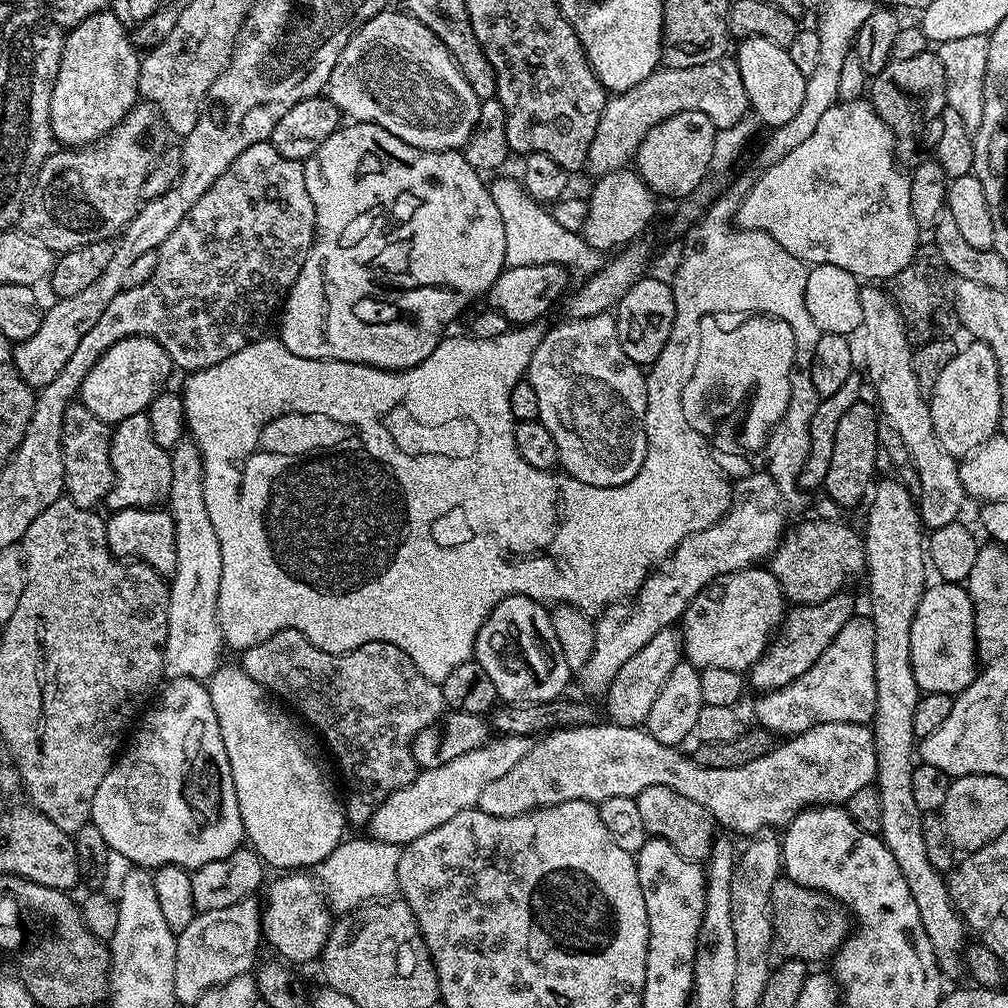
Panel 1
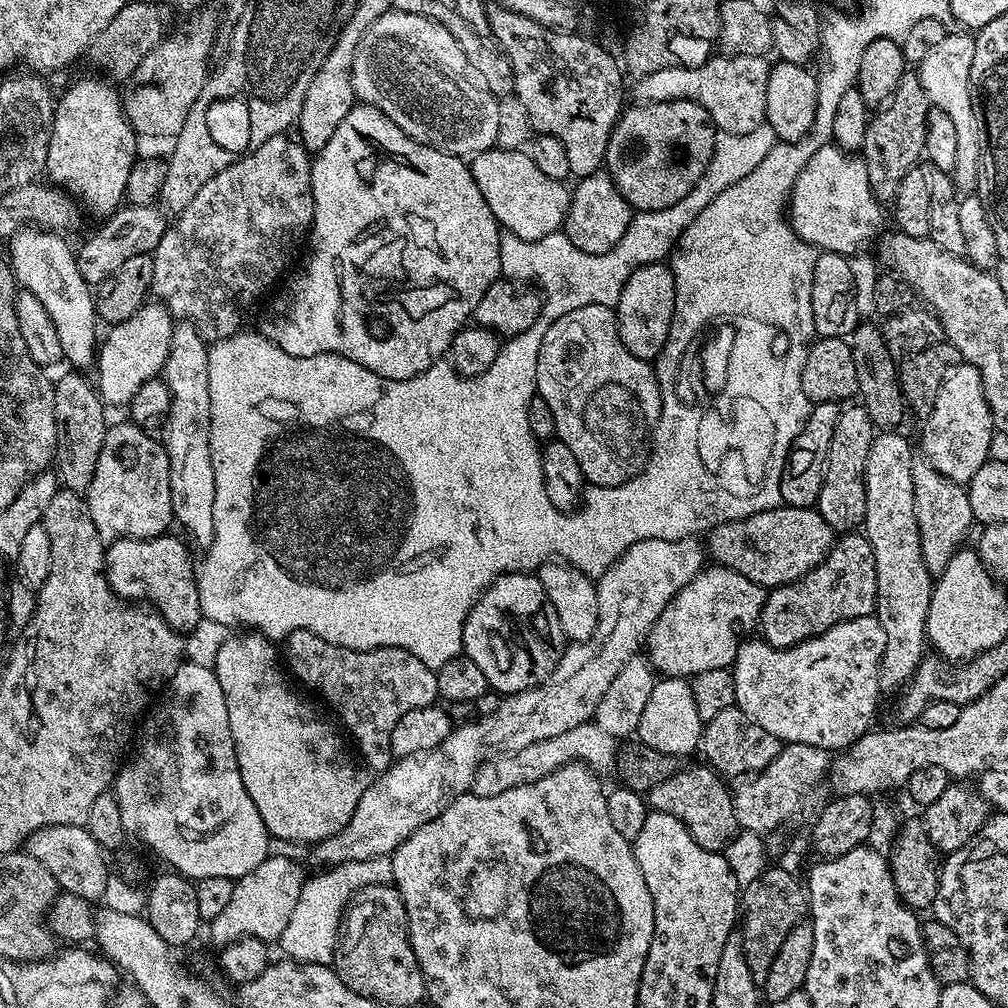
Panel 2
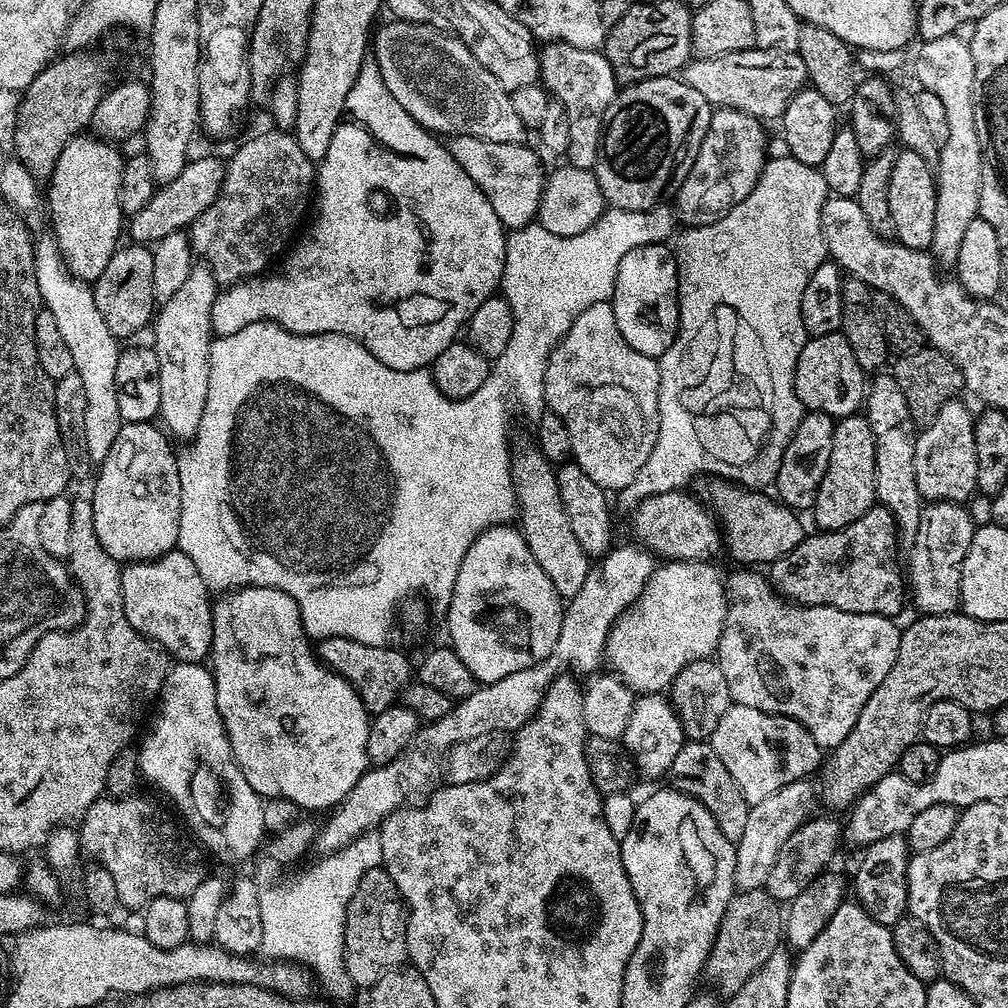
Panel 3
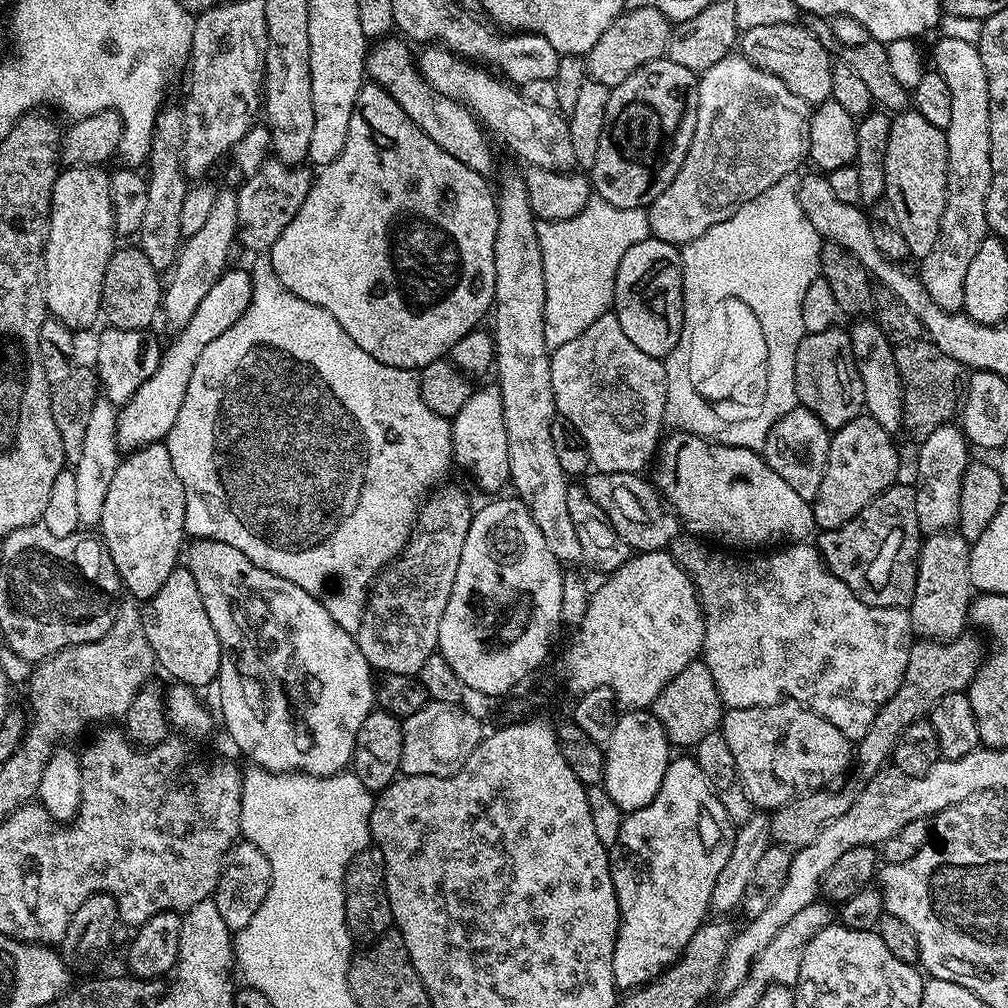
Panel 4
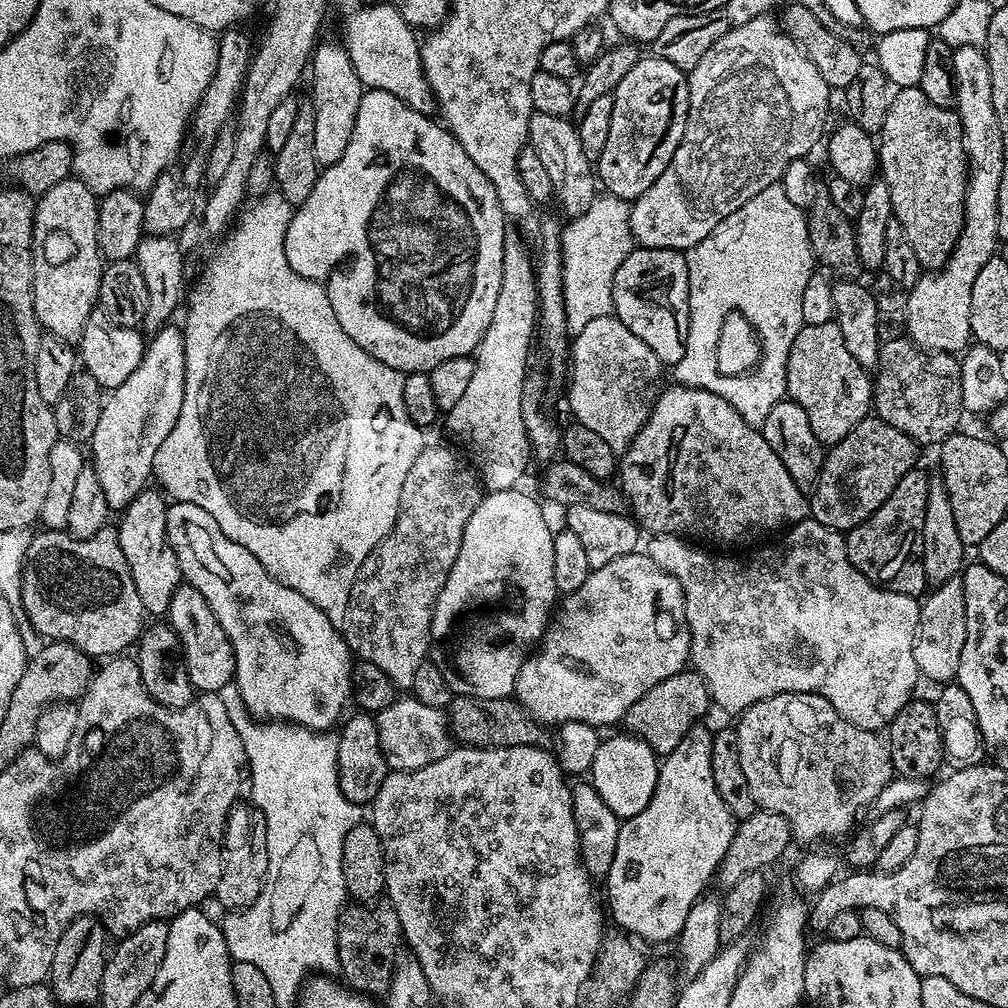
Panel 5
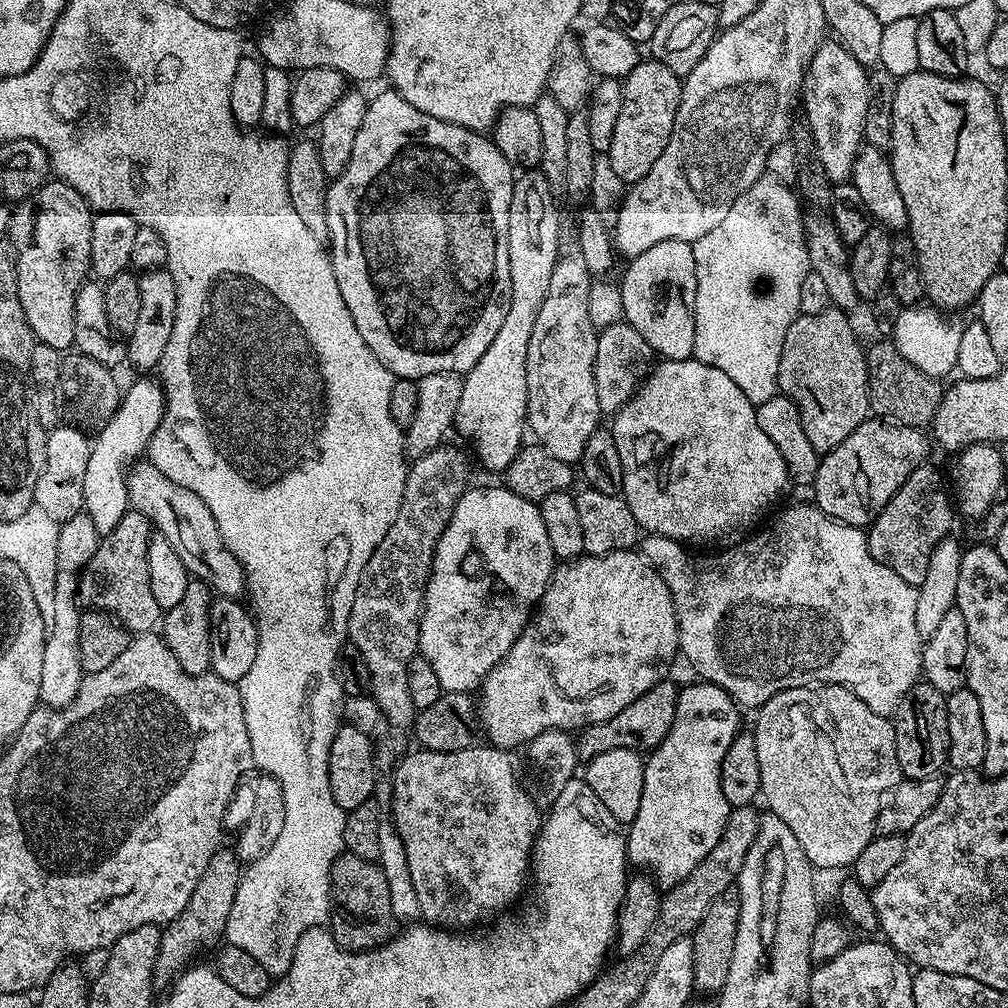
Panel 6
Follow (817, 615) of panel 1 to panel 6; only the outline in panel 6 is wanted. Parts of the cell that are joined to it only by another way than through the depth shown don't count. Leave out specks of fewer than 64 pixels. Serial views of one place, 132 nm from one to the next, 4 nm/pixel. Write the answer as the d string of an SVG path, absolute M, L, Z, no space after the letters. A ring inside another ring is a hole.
M921 466L902 482L902 486L886 502L886 506L878 513L875 520L867 525L866 535L870 554L878 562L882 562L902 578L902 582L910 582L919 586L926 579L926 566L930 566L930 554L934 554L934 546L938 542L949 539L952 528L952 512L954 504L944 493L944 484L940 476L929 466Z

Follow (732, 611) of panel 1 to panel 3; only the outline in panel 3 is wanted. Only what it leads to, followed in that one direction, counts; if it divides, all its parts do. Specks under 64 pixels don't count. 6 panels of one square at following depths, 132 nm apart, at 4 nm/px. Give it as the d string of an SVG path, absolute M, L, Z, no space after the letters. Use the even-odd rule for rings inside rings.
M706 560L661 563L640 597L614 622L604 660L633 693L663 693L690 662L707 660L715 653L728 613L728 593L725 577L714 565Z

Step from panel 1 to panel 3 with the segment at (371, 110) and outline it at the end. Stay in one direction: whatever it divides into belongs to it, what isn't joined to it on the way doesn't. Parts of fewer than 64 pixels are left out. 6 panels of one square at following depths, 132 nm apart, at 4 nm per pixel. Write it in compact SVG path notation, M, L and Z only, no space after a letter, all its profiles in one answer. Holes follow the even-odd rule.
M393 19L392 24L388 24L385 28L377 27L374 35L370 40L370 52L376 61L378 70L382 74L382 82L386 82L386 90L390 90L390 94L394 96L395 101L402 106L402 110L406 110L406 114L410 114L415 121L418 121L423 128L427 129L433 134L443 136L470 136L476 138L482 138L486 141L492 142L510 142L511 144L523 143L525 141L526 134L526 122L525 119L518 115L512 105L510 93L508 93L500 82L486 70L484 66L476 58L470 54L470 50L461 46L456 37L449 34L447 31L434 28L430 24L409 24L407 20Z

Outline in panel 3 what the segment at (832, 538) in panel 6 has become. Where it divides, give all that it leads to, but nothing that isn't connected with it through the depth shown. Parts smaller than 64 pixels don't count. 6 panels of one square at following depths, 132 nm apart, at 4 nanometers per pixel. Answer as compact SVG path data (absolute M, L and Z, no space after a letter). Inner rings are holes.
M740 566L737 572L727 573L728 613L722 626L714 659L726 677L726 686L733 701L774 716L797 720L814 738L821 750L838 747L854 730L866 698L890 674L898 654L901 629L890 616L843 612L825 604L793 605L781 602L774 595L767 575Z

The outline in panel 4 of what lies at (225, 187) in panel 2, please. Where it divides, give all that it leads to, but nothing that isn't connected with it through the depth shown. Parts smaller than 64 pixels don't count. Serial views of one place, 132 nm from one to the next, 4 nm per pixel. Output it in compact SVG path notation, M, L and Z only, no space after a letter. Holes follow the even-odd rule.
M269 158L258 170L258 174L247 177L243 181L244 185L236 192L238 202L238 240L242 245L253 248L256 254L267 253L278 242L282 230L290 226L294 214L306 202L306 194L310 194L314 176L309 169L304 166L293 166L283 164L282 161Z

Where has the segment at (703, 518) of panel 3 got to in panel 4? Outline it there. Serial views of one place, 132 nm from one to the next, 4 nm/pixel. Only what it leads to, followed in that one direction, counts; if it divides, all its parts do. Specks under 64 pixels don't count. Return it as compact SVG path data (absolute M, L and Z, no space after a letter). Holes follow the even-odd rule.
M589 471L582 483L586 494L601 508L602 514L610 518L614 530L636 552L662 552L682 532L682 521L672 511L667 500L660 495L659 488L651 479L643 480L643 475L635 472Z

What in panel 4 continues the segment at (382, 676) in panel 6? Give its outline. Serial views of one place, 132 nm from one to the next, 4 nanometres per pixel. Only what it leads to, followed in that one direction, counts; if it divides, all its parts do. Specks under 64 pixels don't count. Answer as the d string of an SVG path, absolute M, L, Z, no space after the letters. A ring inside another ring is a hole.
M447 484L427 493L406 546L391 564L384 566L368 590L362 622L354 635L358 650L366 654L366 662L377 673L416 676L426 663L426 658L437 651L438 626L442 626L446 602L450 602L450 590L454 590L454 574L458 574L458 562L462 562L462 546L466 543L466 534L474 515L473 505L468 505L463 490Z

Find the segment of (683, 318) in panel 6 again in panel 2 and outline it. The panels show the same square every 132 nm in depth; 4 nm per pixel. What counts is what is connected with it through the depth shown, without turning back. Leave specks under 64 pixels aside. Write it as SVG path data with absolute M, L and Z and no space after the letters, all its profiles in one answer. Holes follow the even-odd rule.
M663 263L645 264L632 273L614 306L616 329L626 350L638 358L655 361L670 334L674 314L674 278Z

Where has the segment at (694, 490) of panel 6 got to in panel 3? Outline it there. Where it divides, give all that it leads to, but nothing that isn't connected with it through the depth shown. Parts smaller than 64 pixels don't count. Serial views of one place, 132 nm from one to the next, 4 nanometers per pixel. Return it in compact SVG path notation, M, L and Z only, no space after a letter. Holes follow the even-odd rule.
M708 478L704 484L702 500L714 513L722 529L722 540L726 552L733 556L740 566L771 565L773 560L782 558L803 542L806 529L797 513L784 504L777 502L771 495L763 496L763 491L753 490L748 486L723 478Z

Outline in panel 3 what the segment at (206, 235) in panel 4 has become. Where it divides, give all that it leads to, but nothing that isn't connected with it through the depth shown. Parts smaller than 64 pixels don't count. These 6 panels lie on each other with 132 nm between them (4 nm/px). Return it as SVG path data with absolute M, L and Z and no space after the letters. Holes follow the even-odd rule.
M207 266L193 267L186 282L169 301L159 305L154 316L154 347L158 358L160 391L159 419L164 420L163 427L173 441L191 441L196 435L198 422L202 420L210 386L210 350L214 339L210 314L217 291L218 285L212 276L212 269Z

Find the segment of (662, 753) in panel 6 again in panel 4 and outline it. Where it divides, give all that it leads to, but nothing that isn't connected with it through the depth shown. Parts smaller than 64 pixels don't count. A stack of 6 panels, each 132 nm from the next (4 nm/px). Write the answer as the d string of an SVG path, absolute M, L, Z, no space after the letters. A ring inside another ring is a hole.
M680 754L677 760L676 757L669 759L666 778L662 778L662 786L658 786L658 794L650 803L642 806L642 810L634 810L625 815L622 822L622 830L618 834L616 843L611 845L610 848L612 881L614 882L614 890L618 898L618 910L620 911L620 929L618 930L618 938L614 946L614 962L612 963L617 989L631 990L641 988L644 984L648 984L654 978L661 976L679 958L686 946L686 942L690 942L690 938L694 938L694 930L698 930L709 915L712 906L710 894L714 894L714 882L718 882L718 874L722 874L722 866L726 866L726 858L730 858L733 835L734 825L729 820L722 802L712 791L712 784L706 778L706 774L702 774L702 766L698 766L696 759L688 754Z

